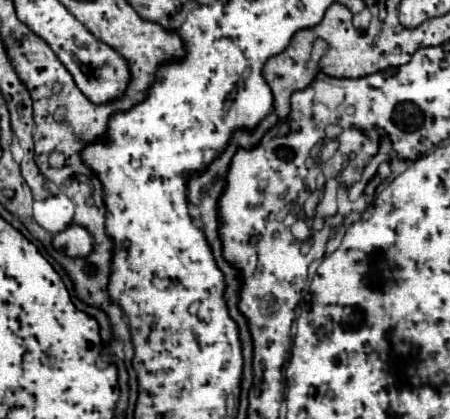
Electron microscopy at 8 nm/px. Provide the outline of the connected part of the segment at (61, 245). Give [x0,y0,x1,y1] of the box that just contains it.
[52,224,92,258]

